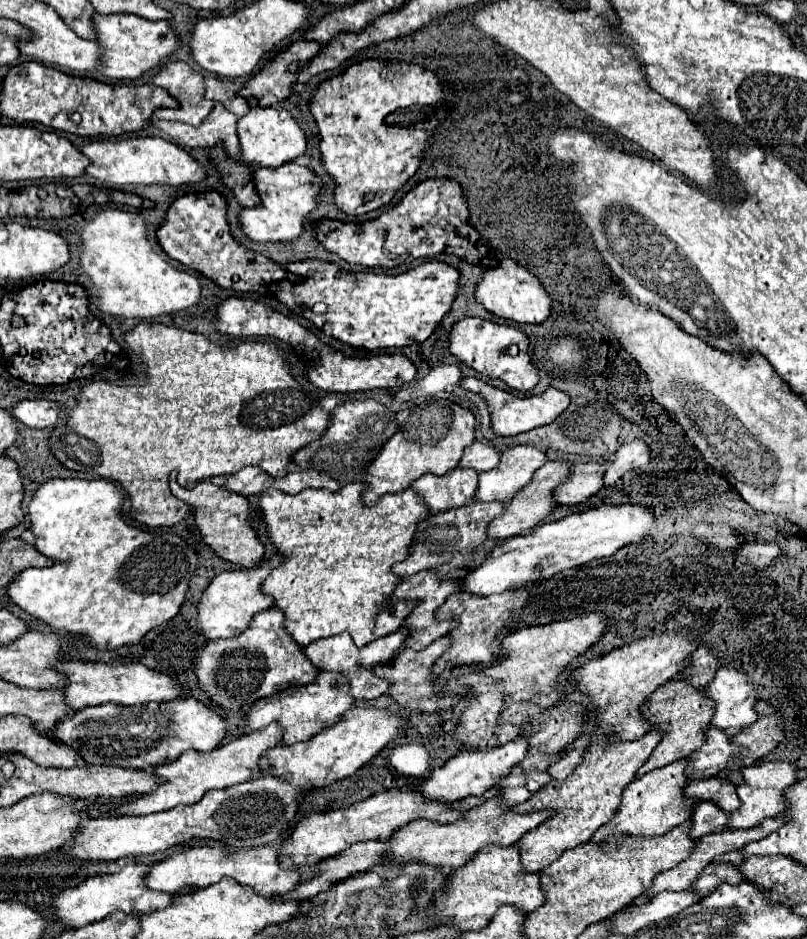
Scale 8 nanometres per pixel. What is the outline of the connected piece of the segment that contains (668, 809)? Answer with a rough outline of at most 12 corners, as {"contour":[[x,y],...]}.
{"contour":[[687,760],[647,772],[623,790],[611,834],[659,836],[691,818]]}

